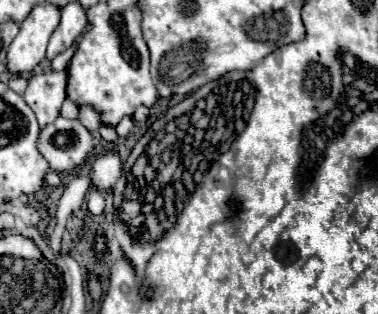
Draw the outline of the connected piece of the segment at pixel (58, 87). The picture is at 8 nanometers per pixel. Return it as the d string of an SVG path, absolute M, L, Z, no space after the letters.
M46 71L30 77L24 99L36 113L36 119L42 127L52 123L60 115L60 107L66 97L66 81L66 71Z

